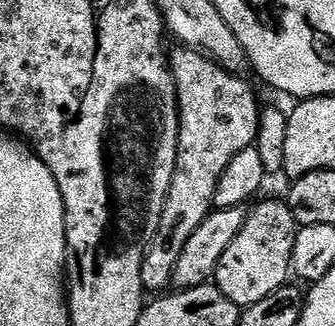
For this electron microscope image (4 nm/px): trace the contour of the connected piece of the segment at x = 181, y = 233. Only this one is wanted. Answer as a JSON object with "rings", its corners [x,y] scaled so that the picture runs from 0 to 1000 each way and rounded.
{"rings":[[[531,144],[507,163],[507,215],[519,221],[531,270],[537,439],[519,574],[496,617],[478,696],[436,764],[424,822],[424,880],[439,902],[460,899],[448,905],[481,902],[516,865],[519,822],[561,758],[561,733],[585,721],[639,641],[645,580],[681,500],[770,426],[770,298],[722,230],[672,212],[612,163],[558,144]]]}

